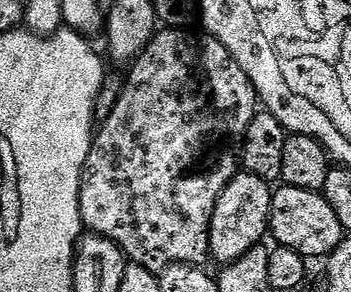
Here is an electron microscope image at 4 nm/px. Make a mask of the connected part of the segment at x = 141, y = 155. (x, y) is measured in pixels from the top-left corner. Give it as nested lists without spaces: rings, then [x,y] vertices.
[[[186,28],[159,29],[134,59],[112,112],[97,127],[82,170],[83,227],[115,242],[130,262],[155,272],[177,262],[202,266],[210,258],[212,212],[220,192],[239,173],[242,141],[260,106],[258,93],[228,48],[205,32],[190,32]]]

